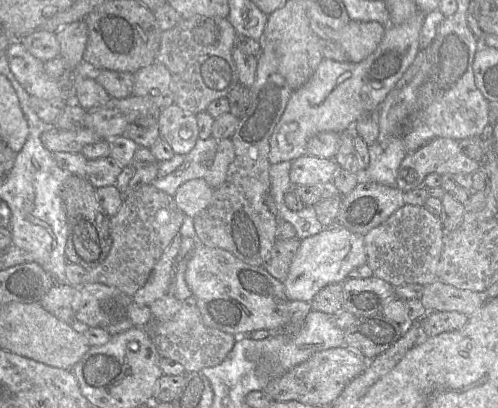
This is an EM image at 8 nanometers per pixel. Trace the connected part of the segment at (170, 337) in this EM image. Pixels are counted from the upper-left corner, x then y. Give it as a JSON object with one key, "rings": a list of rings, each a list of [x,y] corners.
{"rings":[[[195,296],[181,301],[181,308],[172,319],[154,322],[149,332],[160,356],[180,363],[186,373],[221,364],[238,339],[232,334],[206,326],[196,305]]]}

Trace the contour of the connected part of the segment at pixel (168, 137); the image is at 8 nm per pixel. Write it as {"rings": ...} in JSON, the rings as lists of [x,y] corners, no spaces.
{"rings":[[[172,104],[156,115],[160,139],[166,141],[177,155],[187,155],[199,139],[196,115]]]}

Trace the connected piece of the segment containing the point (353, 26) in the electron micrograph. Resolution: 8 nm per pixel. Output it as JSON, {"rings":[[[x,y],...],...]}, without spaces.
{"rings":[[[350,20],[338,33],[341,45],[352,63],[359,63],[372,54],[380,44],[386,26],[375,22]]]}

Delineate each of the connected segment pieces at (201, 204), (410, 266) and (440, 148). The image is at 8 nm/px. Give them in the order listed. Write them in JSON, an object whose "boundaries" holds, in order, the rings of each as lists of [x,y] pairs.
{"boundaries":[[[[196,178],[182,184],[177,189],[174,199],[186,216],[194,218],[208,206],[214,191],[205,179]]],[[[405,204],[364,236],[367,265],[372,269],[373,276],[394,287],[409,284],[425,286],[437,282],[443,236],[440,217],[434,216],[423,206]]],[[[435,138],[402,160],[396,178],[396,187],[402,192],[425,187],[423,181],[428,174],[471,174],[481,164],[467,157],[459,143],[451,138]]]]}

